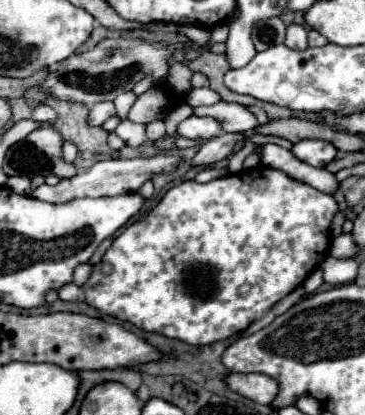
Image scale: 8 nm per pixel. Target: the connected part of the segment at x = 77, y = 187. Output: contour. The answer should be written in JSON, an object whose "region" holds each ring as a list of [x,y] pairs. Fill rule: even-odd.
{"region":[[[157,155],[151,159],[111,159],[111,161],[99,161],[99,165],[93,165],[87,169],[87,173],[77,173],[71,179],[63,179],[59,185],[51,187],[47,183],[35,187],[31,191],[33,197],[49,203],[65,203],[75,197],[103,197],[103,195],[123,195],[123,193],[135,193],[147,179],[151,179],[153,173],[159,171],[175,171],[179,165],[177,157],[169,155]]]}

